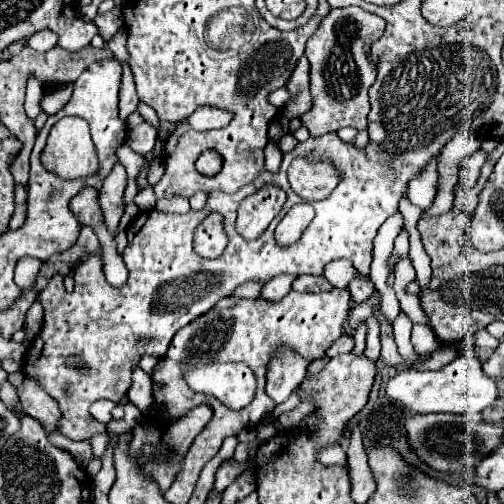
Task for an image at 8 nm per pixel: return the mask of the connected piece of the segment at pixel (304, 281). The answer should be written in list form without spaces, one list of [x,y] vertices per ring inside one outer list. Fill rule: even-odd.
[[[299,276],[293,282],[293,290],[299,290],[299,292],[325,292],[331,288],[333,286],[327,282],[325,276]]]

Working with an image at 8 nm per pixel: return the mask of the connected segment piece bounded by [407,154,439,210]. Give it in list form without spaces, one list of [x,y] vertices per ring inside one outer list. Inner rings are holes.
[[[439,154],[435,158],[429,160],[429,164],[423,168],[423,172],[415,174],[413,180],[409,182],[409,190],[407,196],[409,200],[419,206],[421,210],[427,210],[433,200],[435,200],[435,182],[437,182],[437,162],[439,162]]]

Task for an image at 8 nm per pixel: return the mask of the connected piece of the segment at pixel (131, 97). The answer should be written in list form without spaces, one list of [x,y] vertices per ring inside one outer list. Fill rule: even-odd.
[[[121,64],[123,66],[123,76],[121,76],[121,98],[119,98],[119,114],[121,120],[127,120],[127,116],[131,112],[137,110],[137,92],[135,92],[135,82],[133,82],[133,74],[129,64]]]

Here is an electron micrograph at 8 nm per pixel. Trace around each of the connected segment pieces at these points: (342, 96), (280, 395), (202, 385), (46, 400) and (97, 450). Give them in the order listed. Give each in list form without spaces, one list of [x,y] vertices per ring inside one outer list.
[[[347,6],[331,10],[319,24],[317,32],[309,38],[305,56],[311,62],[313,108],[301,116],[301,122],[311,136],[317,138],[327,132],[337,132],[343,126],[367,130],[367,114],[371,108],[367,90],[377,78],[377,68],[369,56],[369,46],[381,38],[383,30],[383,18],[369,14],[359,6]]]
[[[285,348],[277,350],[267,372],[267,394],[275,400],[275,404],[283,404],[291,396],[293,388],[305,378],[307,366],[309,360],[299,354]]]
[[[211,362],[209,366],[185,372],[183,378],[195,392],[211,394],[233,410],[247,406],[255,394],[253,370],[243,362]]]
[[[25,378],[23,384],[17,388],[17,394],[21,398],[25,412],[31,418],[37,418],[51,430],[57,428],[57,420],[61,416],[59,406],[57,406],[57,402],[53,402],[53,398],[49,398],[49,394],[43,392],[43,388],[35,380]]]
[[[99,434],[99,436],[93,436],[91,440],[91,446],[93,446],[93,454],[97,458],[101,458],[105,454],[105,448],[109,446],[109,436],[107,434]]]

